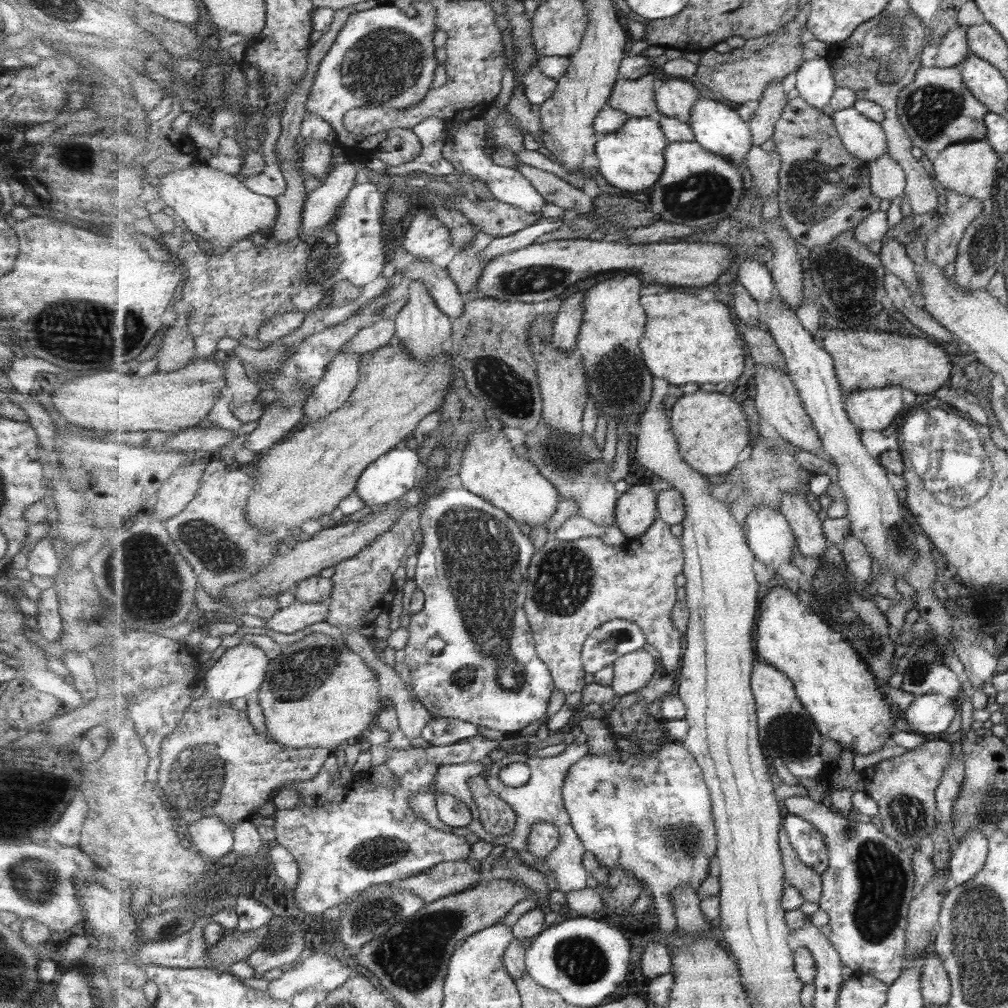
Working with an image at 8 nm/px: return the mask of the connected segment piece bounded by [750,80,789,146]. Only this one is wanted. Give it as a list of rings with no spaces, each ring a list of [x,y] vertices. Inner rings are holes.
[[[784,80],[773,82],[767,86],[763,98],[759,100],[756,114],[750,120],[755,145],[762,146],[764,142],[774,138],[776,124],[785,112],[788,102]]]

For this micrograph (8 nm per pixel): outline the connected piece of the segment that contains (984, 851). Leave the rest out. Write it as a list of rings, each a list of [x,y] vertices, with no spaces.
[[[973,829],[953,846],[950,861],[950,880],[953,886],[975,879],[984,870],[990,845],[990,839],[981,829]]]

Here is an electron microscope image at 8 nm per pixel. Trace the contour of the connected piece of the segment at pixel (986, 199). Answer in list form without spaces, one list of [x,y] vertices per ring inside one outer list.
[[[987,140],[957,143],[938,153],[933,162],[934,174],[944,188],[955,190],[959,194],[981,198],[983,200],[982,215],[988,215],[992,210],[993,186],[997,182],[1001,157]]]

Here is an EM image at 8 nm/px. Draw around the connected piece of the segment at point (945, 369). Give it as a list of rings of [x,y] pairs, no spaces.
[[[821,322],[824,349],[834,358],[839,383],[845,392],[899,386],[917,395],[932,395],[951,380],[951,356],[936,341],[879,330],[829,328]]]

